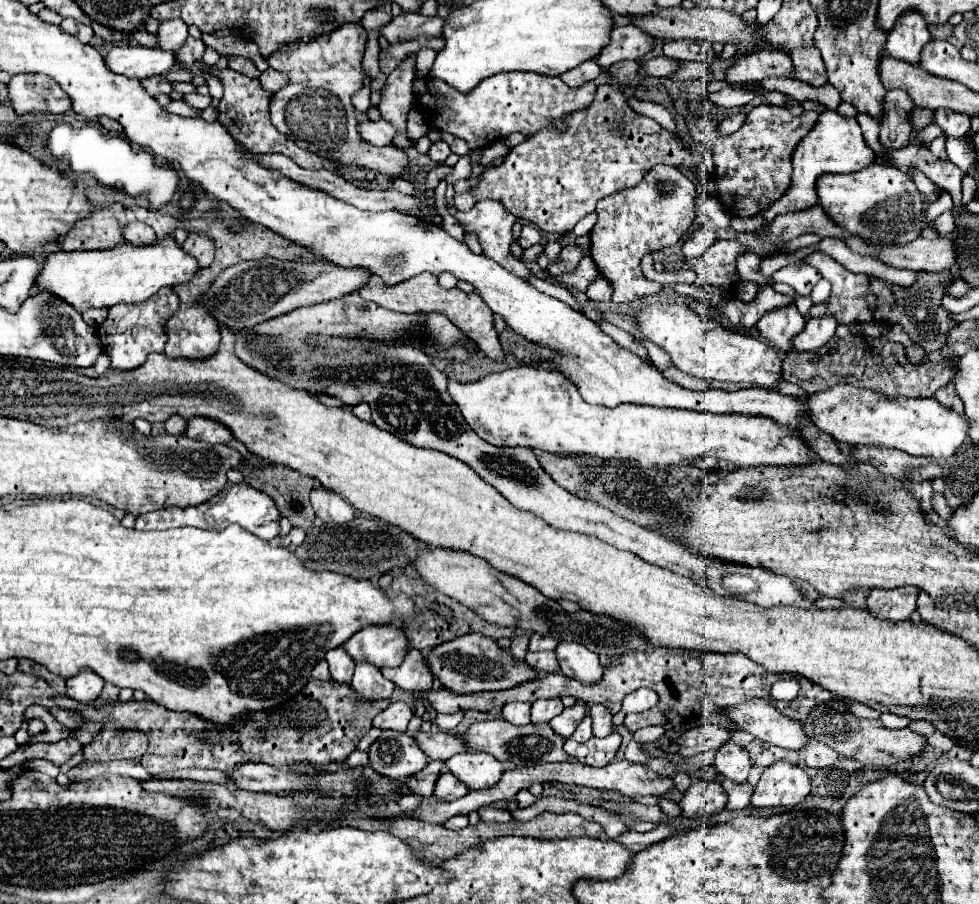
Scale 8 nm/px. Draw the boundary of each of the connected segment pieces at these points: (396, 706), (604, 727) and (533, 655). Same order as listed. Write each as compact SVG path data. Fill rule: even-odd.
M392 702L386 710L374 716L374 728L406 732L410 718L412 718L412 710L406 702Z
M592 704L592 706L590 706L590 716L592 716L594 736L604 738L604 736L610 736L610 734L614 732L612 714L610 714L606 708L602 708L600 704Z
M530 652L526 654L526 664L538 672L558 672L558 660L554 652Z

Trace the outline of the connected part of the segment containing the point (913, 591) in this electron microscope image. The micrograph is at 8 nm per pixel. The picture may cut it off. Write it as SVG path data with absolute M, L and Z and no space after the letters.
M900 586L892 590L876 590L868 592L868 610L882 620L908 620L916 610L916 598L920 590L916 586Z

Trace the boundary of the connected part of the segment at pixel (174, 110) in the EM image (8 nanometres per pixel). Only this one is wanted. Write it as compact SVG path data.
M182 100L180 102L170 102L168 106L164 106L162 110L166 110L166 112L170 112L170 114L178 114L178 116L200 116L200 110L194 110L194 108L190 108L188 104L184 104Z

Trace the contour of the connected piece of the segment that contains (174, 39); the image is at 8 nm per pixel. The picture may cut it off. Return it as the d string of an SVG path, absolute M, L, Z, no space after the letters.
M180 18L162 20L160 30L158 30L158 38L160 38L160 46L164 50L178 50L188 38L188 24Z

